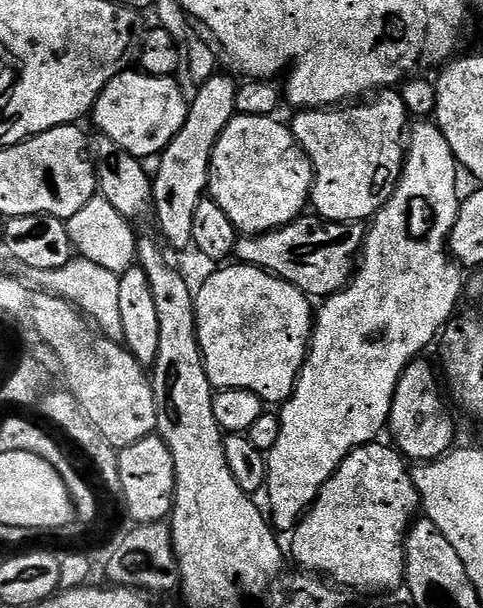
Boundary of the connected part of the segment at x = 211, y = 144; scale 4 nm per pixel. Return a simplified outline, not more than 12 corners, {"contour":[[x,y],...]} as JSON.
{"contour":[[239,81],[197,85],[190,113],[157,157],[158,226],[171,249],[193,245],[192,217],[210,159],[236,115]]}

